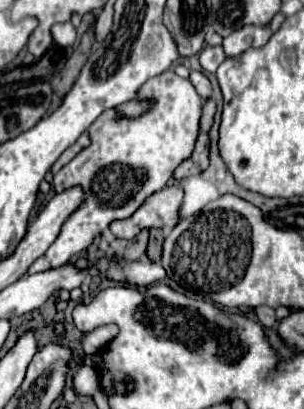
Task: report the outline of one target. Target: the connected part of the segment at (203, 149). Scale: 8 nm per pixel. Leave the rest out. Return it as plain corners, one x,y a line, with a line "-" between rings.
200,131
192,157
188,157
188,161
182,161
176,169
174,169
174,177
176,179
184,179
188,175
198,175
208,167
208,131

